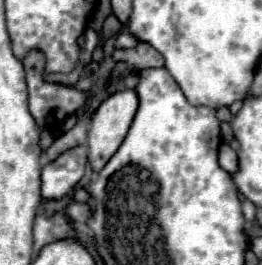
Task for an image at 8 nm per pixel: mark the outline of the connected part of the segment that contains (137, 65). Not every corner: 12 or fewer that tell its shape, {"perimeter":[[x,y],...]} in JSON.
{"perimeter":[[146,42],[116,50],[114,60],[132,72],[164,66],[162,54]]}

